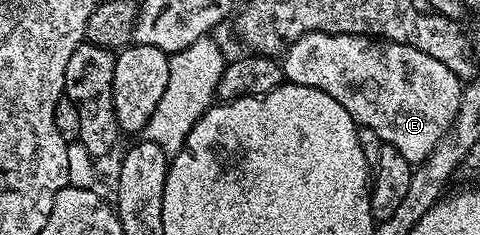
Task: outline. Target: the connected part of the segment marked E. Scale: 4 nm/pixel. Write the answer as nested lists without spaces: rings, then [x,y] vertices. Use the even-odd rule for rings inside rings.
[[[309,33],[304,35],[300,39],[296,39],[296,43],[290,45],[290,48],[286,50],[281,58],[280,64],[282,76],[289,84],[316,87],[316,91],[324,91],[324,95],[332,95],[332,99],[336,99],[336,103],[340,103],[340,107],[344,107],[344,111],[348,111],[348,115],[352,115],[355,125],[376,131],[383,143],[396,147],[396,151],[400,151],[400,155],[404,155],[404,159],[408,159],[411,163],[423,161],[429,155],[430,149],[434,148],[440,137],[448,131],[453,120],[456,119],[464,88],[463,82],[452,71],[448,71],[448,67],[444,67],[444,63],[432,59],[432,55],[424,55],[424,51],[416,51],[416,47],[396,45],[381,39],[357,37],[347,33]]]

